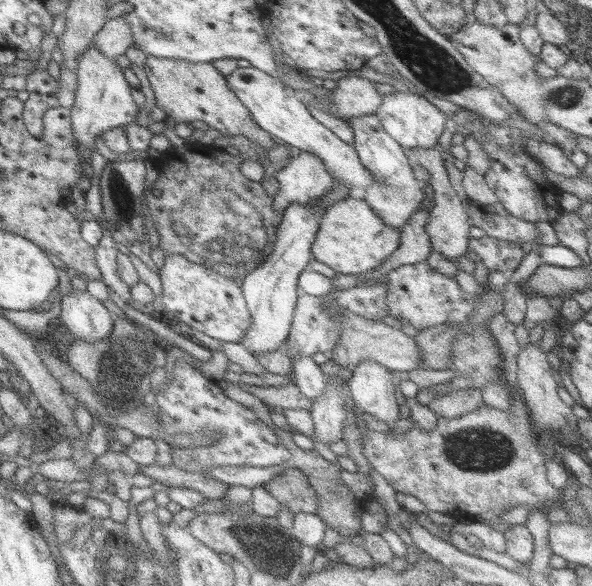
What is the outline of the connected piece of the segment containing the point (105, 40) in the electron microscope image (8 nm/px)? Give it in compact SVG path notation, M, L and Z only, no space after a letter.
M122 16L106 21L94 35L96 51L110 61L122 57L124 51L132 45L132 37Z

